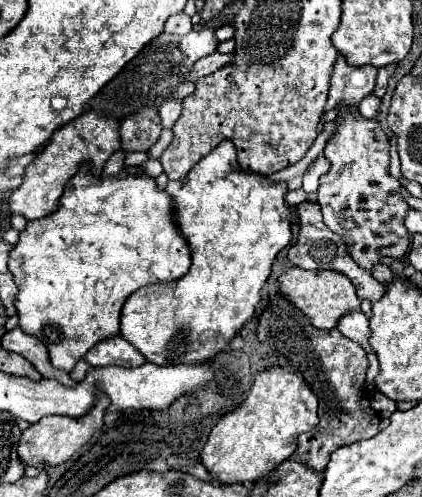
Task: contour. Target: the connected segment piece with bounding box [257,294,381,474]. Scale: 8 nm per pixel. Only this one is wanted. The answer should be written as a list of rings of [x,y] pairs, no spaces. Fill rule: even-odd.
[[[277,294],[269,308],[261,314],[257,336],[267,346],[273,346],[283,356],[287,356],[297,372],[303,374],[305,382],[319,398],[319,424],[301,434],[297,442],[299,460],[313,472],[321,474],[329,462],[329,456],[343,444],[353,444],[357,440],[369,439],[379,432],[380,416],[371,408],[367,392],[363,388],[367,356],[365,350],[345,338],[337,328],[319,330],[291,306],[281,294]]]

